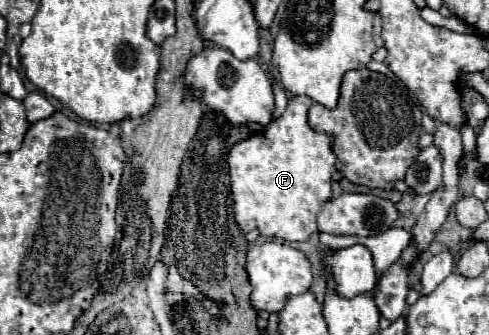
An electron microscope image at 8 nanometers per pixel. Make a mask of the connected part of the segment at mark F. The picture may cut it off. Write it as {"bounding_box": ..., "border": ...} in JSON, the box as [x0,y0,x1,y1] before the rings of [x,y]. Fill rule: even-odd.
{"bounding_box":[227,96,335,242],"border":[[[293,96],[279,120],[231,148],[227,164],[235,220],[243,232],[259,228],[263,236],[277,236],[287,242],[303,242],[317,232],[317,214],[331,198],[335,154],[331,152],[331,138],[309,128],[307,112],[311,106],[309,96]]]}

